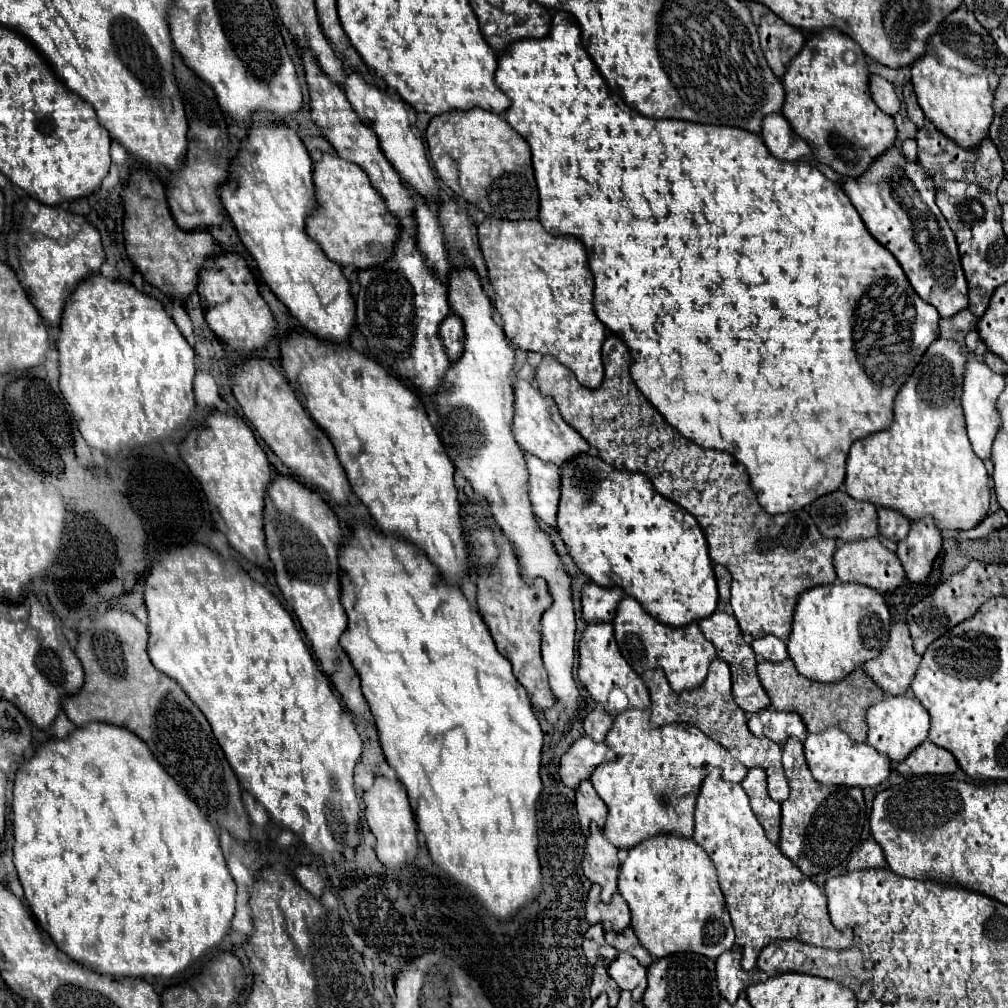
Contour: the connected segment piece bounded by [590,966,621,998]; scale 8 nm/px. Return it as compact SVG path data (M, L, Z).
M594 966L594 976L592 976L592 986L590 986L590 996L596 998L600 992L610 993L617 991L621 993L621 989L610 978L610 974L606 972L606 966Z

